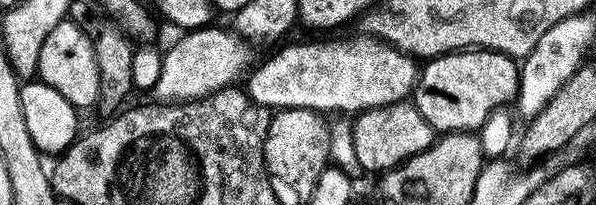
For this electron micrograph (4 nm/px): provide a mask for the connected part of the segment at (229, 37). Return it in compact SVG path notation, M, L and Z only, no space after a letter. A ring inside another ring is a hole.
M212 25L178 37L180 39L171 48L166 48L163 56L161 77L157 77L157 85L153 88L156 100L178 103L188 99L203 99L214 91L232 86L236 82L235 78L239 74L242 76L252 66L252 48L234 30L222 31L218 25Z

